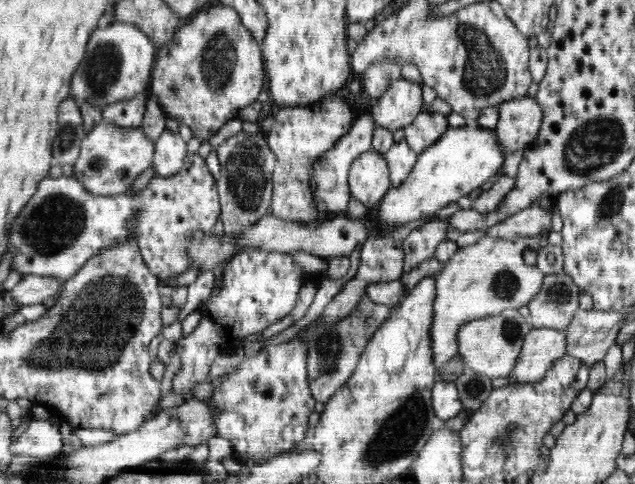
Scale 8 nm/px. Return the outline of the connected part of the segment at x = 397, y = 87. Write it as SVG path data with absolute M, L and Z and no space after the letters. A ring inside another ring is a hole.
M398 78L371 108L370 114L378 127L391 132L403 129L420 115L423 98L422 84Z

